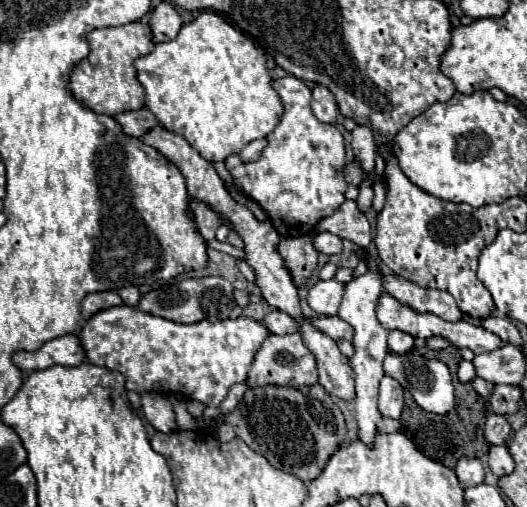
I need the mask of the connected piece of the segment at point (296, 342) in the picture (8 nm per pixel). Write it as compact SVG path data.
M297 333L269 335L263 341L257 355L255 355L251 375L249 375L249 383L253 387L261 387L261 385L269 385L269 383L273 383L273 385L291 385L291 387L317 383L315 357L311 355L311 351L307 351L307 347L303 345L303 341Z

